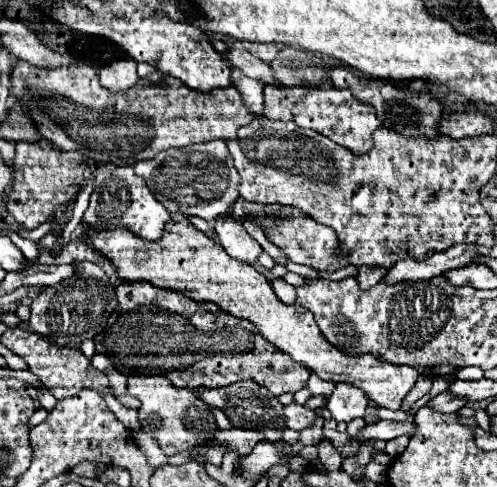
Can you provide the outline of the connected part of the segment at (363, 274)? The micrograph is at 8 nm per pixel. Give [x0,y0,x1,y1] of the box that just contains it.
[357,265,387,289]

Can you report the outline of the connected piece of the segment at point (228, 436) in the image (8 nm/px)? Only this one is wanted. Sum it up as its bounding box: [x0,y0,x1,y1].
[213,429,265,457]

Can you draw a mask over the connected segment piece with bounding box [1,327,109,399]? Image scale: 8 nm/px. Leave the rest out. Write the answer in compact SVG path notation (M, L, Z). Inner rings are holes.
M13 327L13 329L7 329L3 335L1 335L1 343L17 353L19 357L23 357L29 365L29 371L33 371L39 381L55 395L55 399L65 399L65 397L71 397L75 395L79 389L105 389L109 385L105 373L97 371L89 359L79 351L79 349L69 349L69 347L55 347L51 345L45 337L29 331L29 329L21 329L21 327Z

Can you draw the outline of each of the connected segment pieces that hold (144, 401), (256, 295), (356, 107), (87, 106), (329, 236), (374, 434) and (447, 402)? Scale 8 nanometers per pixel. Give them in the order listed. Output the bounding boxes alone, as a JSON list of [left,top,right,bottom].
[[127,375,217,455],[91,217,419,409],[293,89,381,153],[11,61,255,165],[265,207,349,273],[351,421,415,443],[427,391,467,413]]

